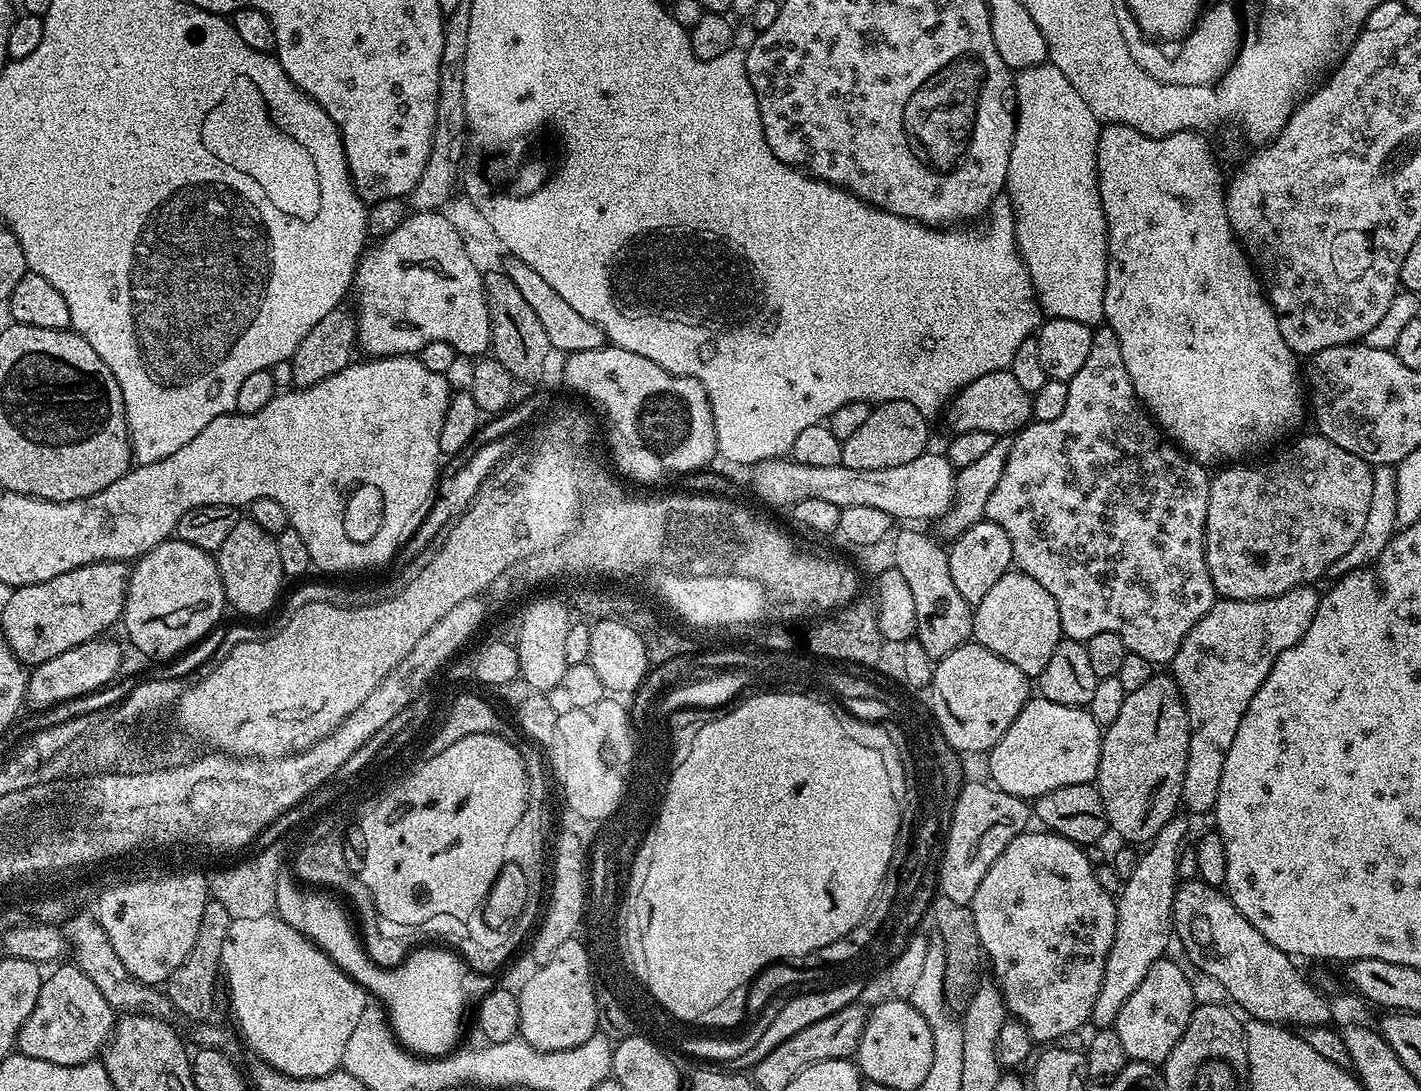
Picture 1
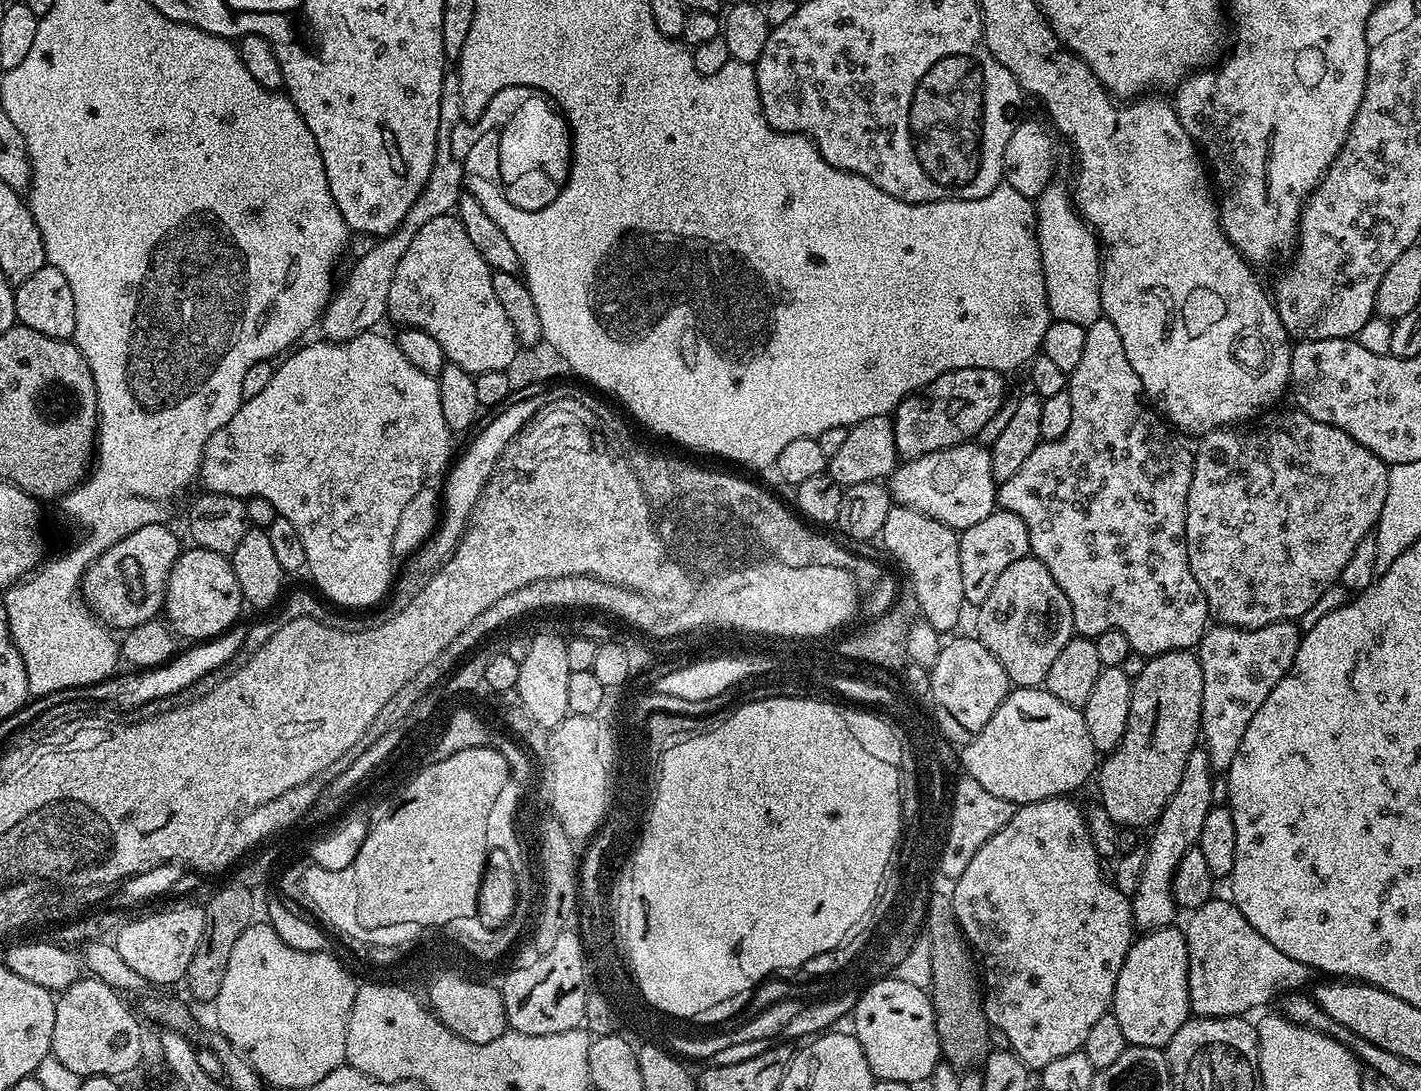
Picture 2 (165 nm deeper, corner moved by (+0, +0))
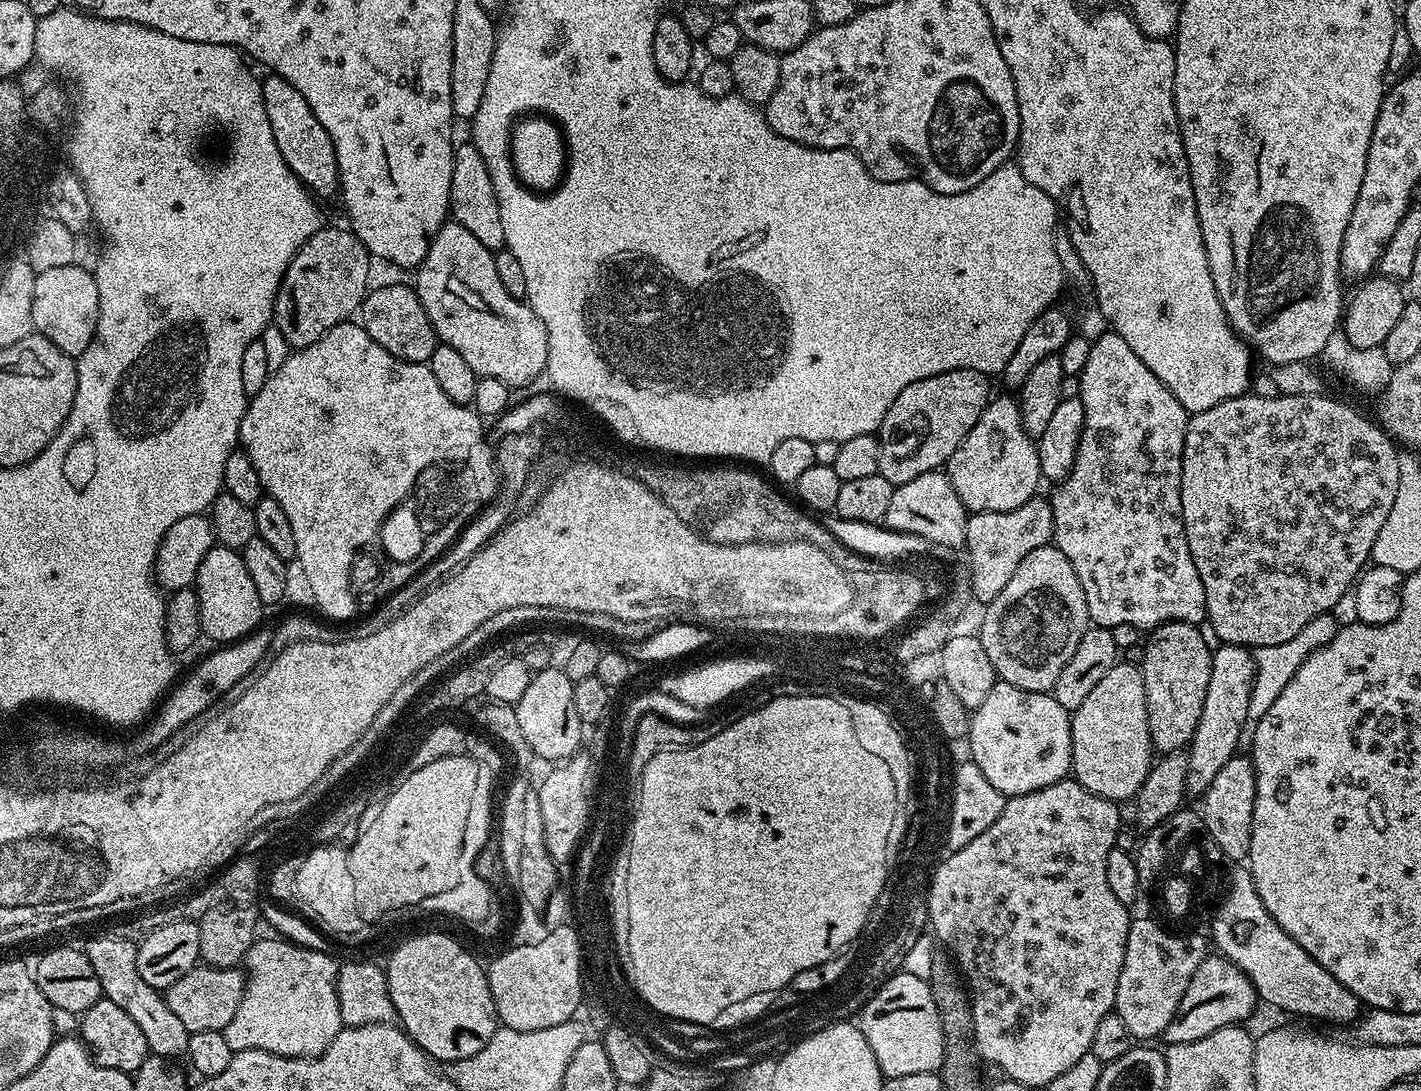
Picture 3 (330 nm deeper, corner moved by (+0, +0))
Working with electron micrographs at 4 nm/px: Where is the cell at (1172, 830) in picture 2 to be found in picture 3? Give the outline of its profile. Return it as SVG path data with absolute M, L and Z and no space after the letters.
M1220 644L1212 653L1212 669L1210 670L1210 686L1206 689L1206 703L1202 706L1202 718L1198 718L1198 726L1192 735L1192 742L1188 745L1186 751L1188 754L1188 765L1186 766L1186 786L1189 793L1196 792L1202 794L1209 786L1210 782L1214 782L1214 777L1222 770L1222 766L1226 766L1226 762L1230 762L1230 758L1237 755L1238 734L1242 733L1242 724L1247 716L1247 706L1250 704L1252 684L1256 676L1256 664L1253 653L1247 648L1238 646L1237 644Z

